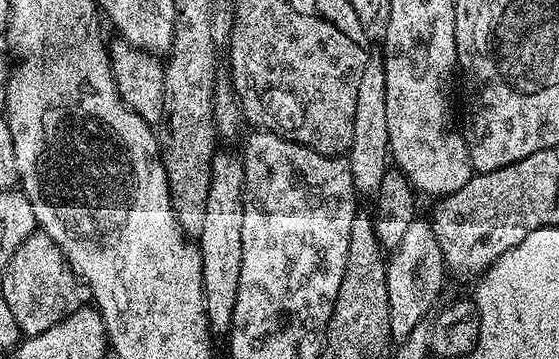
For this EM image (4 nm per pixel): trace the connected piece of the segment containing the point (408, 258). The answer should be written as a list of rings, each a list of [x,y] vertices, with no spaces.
[[[423,218],[413,220],[406,235],[397,248],[390,253],[386,263],[388,310],[391,334],[396,343],[405,342],[407,336],[415,329],[415,326],[423,322],[430,312],[436,307],[447,271],[443,260],[442,249],[438,244],[438,238],[433,232],[432,223],[423,221]]]

